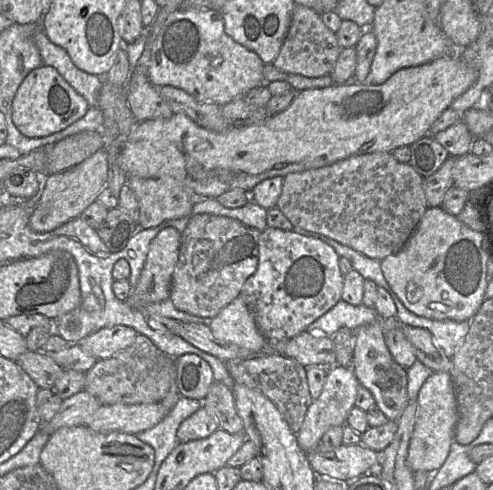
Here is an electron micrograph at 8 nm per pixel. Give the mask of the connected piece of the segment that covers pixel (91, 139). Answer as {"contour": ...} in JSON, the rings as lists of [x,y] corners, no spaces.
{"contour":[[[85,131],[53,144],[47,157],[47,176],[75,167],[97,151],[104,149],[100,132]]]}

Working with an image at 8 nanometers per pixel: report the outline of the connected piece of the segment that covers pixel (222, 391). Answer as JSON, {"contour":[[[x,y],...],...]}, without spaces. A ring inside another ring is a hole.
{"contour":[[[214,381],[202,401],[202,406],[219,428],[231,434],[243,433],[244,426],[236,411],[233,392],[224,384]]]}

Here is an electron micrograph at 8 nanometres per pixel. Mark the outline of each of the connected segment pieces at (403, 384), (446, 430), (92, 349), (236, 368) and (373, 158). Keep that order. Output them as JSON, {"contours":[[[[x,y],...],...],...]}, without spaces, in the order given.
{"contours":[[[[379,320],[355,331],[356,343],[351,368],[358,382],[373,395],[376,405],[389,420],[398,421],[409,404],[407,370],[392,357],[385,341],[385,330]]],[[[433,372],[421,387],[416,403],[416,422],[406,462],[414,473],[424,471],[434,474],[448,457],[458,420],[456,396],[450,374]]],[[[115,325],[102,328],[79,341],[81,347],[98,360],[110,358],[131,346],[138,333],[132,327]]],[[[264,352],[243,360],[228,362],[227,369],[233,381],[263,393],[279,410],[291,431],[297,434],[312,403],[306,376],[306,367],[295,359],[277,352]]],[[[392,153],[355,155],[321,168],[289,173],[283,177],[276,208],[293,224],[322,234],[343,245],[382,261],[400,251],[428,208],[422,177],[409,163],[401,163]]]]}

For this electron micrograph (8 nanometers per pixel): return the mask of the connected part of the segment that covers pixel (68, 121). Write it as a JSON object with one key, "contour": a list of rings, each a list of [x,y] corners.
{"contour":[[[41,65],[30,71],[17,89],[12,103],[12,120],[24,136],[46,137],[62,131],[82,118],[89,107],[86,99],[75,91],[55,68]]]}

